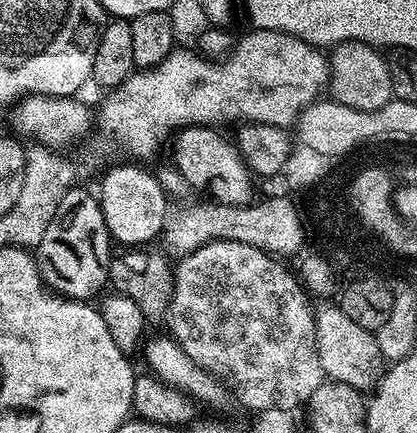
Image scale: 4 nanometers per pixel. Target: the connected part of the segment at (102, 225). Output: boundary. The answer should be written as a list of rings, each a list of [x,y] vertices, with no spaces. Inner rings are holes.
[[[78,185],[72,186],[59,201],[54,219],[35,248],[37,267],[46,288],[67,300],[92,300],[91,297],[108,284],[109,243],[111,236],[100,200]]]

